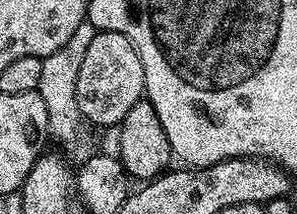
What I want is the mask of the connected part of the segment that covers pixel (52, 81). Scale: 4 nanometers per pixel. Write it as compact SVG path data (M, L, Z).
M88 21L81 23L79 29L75 29L75 33L71 33L71 38L68 41L59 45L59 49L55 49L55 53L45 56L41 61L43 69L36 91L39 93L39 97L43 97L43 105L47 105L49 139L52 142L62 143L66 147L63 149L63 154L73 165L91 161L91 157L98 154L99 151L99 147L97 147L98 132L81 116L79 101L75 97L75 84L79 81L79 68L83 66L83 57L91 45L91 37L95 37L97 32L97 28L92 23Z

